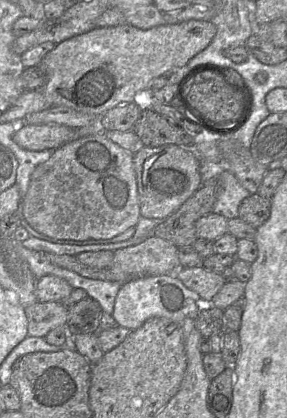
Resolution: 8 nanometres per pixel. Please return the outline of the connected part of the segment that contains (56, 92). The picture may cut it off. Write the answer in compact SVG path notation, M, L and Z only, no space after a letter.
M195 19L149 29L137 28L128 23L113 27L95 27L89 32L56 44L55 48L46 54L37 65L46 74L46 83L41 91L52 106L64 106L100 117L118 105L133 102L136 93L149 90L153 79L173 68L186 65L211 43L216 31L212 21Z

